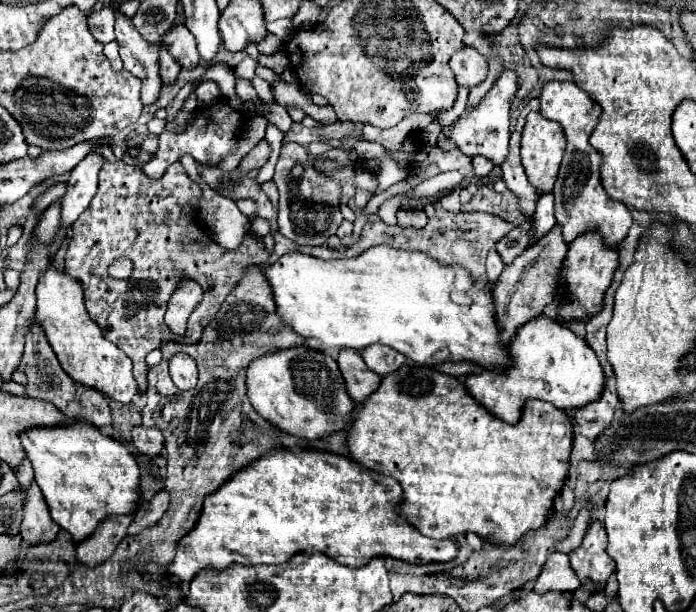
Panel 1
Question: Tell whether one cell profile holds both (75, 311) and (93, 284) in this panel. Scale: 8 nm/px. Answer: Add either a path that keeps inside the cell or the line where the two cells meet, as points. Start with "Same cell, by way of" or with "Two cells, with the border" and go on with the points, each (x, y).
Two cells, with the border (65, 268), (83, 286), (87, 313), (101, 327), (104, 336), (109, 341), (115, 343), (129, 357), (132, 361), (132, 368)

